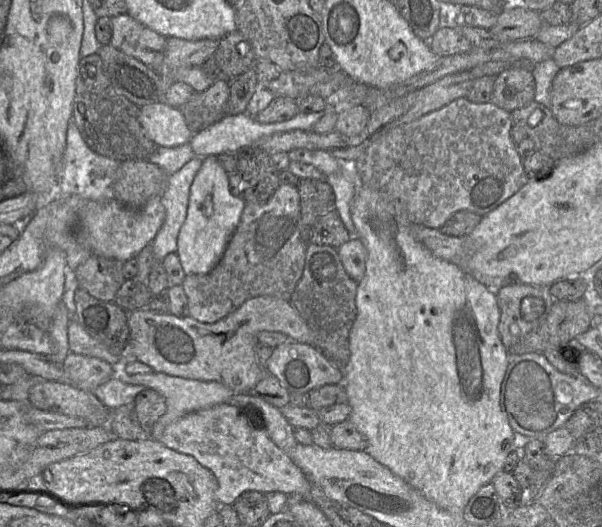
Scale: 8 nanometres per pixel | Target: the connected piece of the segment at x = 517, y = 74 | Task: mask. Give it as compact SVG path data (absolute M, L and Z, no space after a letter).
M510 67L496 76L491 102L511 113L534 101L533 73L521 67Z

